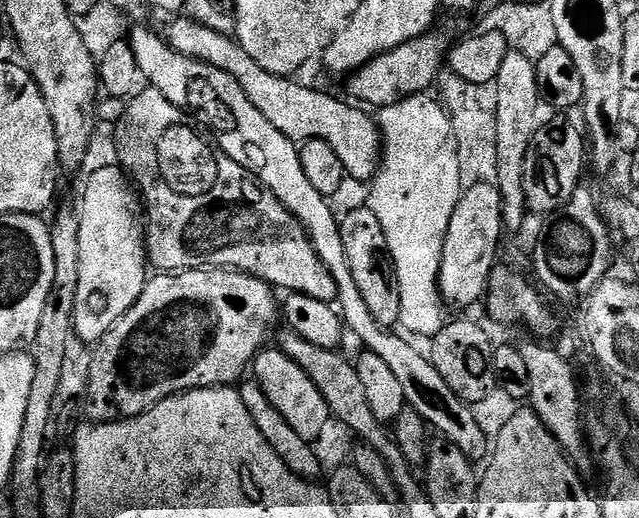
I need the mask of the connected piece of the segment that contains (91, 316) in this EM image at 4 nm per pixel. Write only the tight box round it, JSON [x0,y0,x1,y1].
[73,165,147,344]

